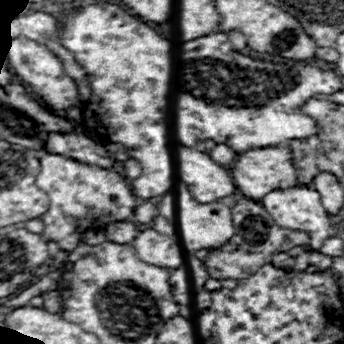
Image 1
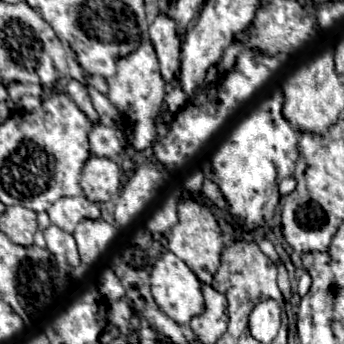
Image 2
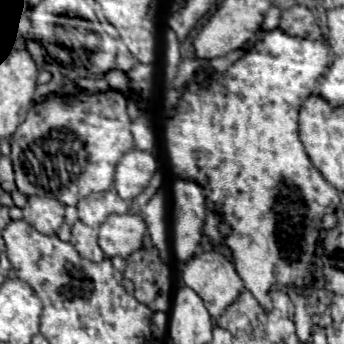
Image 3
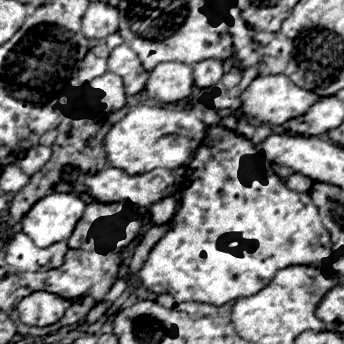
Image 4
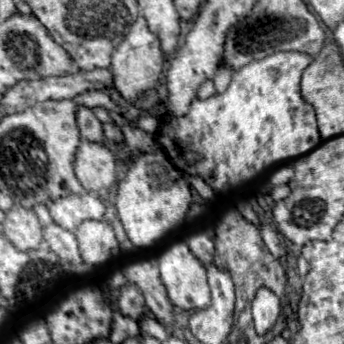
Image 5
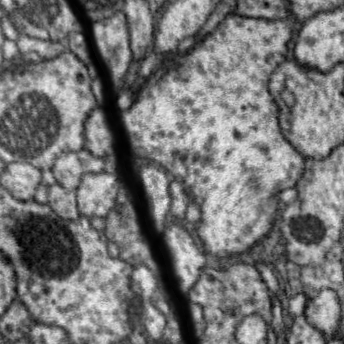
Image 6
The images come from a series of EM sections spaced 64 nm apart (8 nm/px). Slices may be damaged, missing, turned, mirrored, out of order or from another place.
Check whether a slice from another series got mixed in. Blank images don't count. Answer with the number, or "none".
none

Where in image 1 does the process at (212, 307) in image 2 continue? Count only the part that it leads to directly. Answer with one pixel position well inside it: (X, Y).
(333, 196)

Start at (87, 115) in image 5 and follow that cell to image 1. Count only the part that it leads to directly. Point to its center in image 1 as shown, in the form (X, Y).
(122, 232)

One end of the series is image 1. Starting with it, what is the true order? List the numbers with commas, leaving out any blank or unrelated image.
1, 3, 6, 2, 4, 5

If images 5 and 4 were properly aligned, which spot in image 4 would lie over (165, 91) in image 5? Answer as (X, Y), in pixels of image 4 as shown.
(264, 132)

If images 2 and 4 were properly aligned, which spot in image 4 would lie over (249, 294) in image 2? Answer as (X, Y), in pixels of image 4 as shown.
(60, 287)

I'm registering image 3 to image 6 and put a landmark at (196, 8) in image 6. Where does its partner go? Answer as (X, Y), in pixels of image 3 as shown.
(235, 29)

